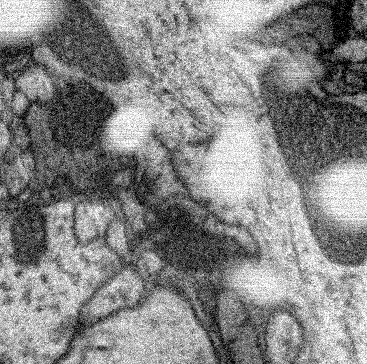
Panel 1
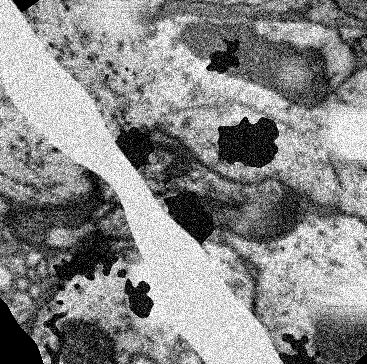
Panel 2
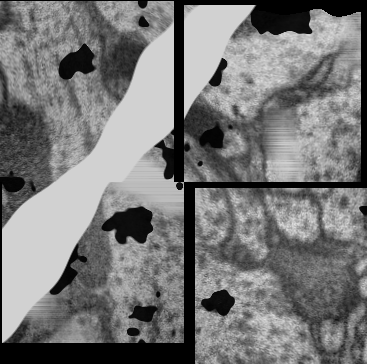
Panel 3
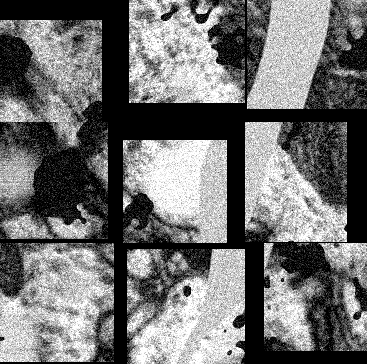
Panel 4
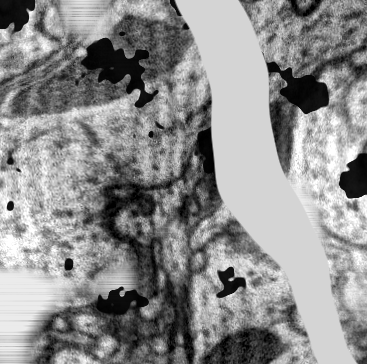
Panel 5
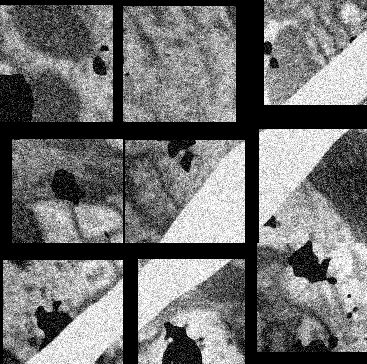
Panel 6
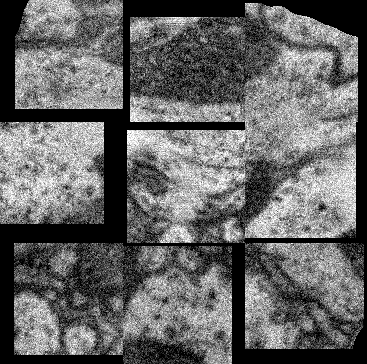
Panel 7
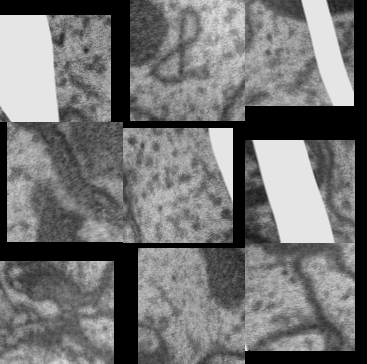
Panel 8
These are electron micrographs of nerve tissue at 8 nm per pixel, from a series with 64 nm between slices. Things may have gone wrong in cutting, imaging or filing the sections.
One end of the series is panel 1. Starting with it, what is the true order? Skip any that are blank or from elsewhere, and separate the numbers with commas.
1, 6, 4, 3, 7, 5, 2, 8

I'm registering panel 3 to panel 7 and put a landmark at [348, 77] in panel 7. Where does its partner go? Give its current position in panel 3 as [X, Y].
[16, 17]

